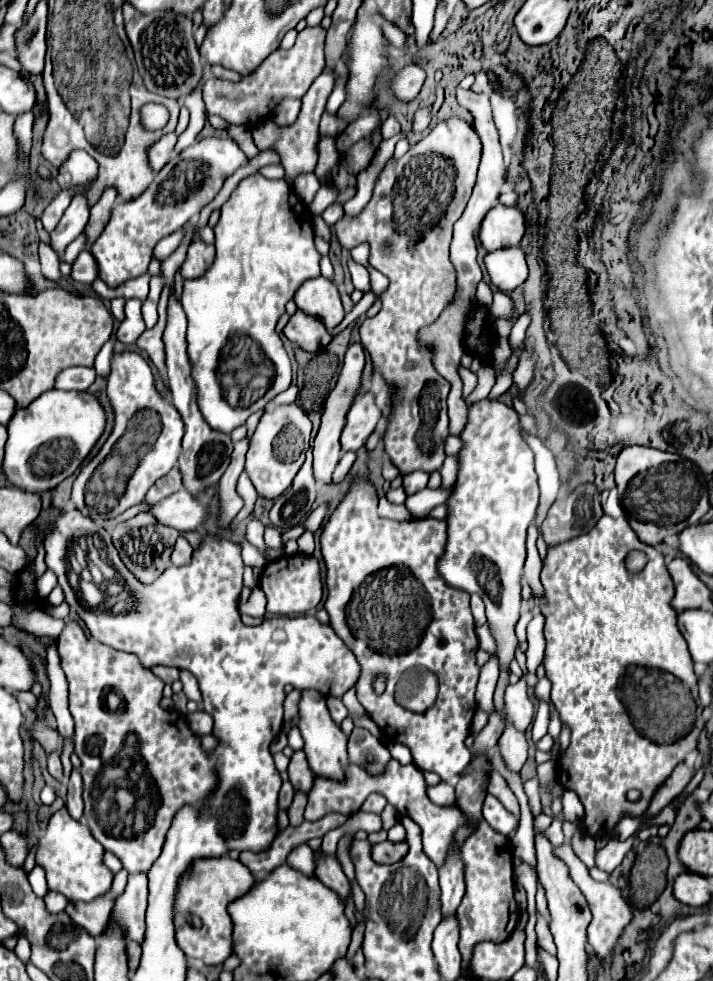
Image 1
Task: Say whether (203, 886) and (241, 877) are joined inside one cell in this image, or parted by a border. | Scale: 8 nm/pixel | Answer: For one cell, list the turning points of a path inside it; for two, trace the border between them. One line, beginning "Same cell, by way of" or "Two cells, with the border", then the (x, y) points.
Same cell, by way of (221, 872)

